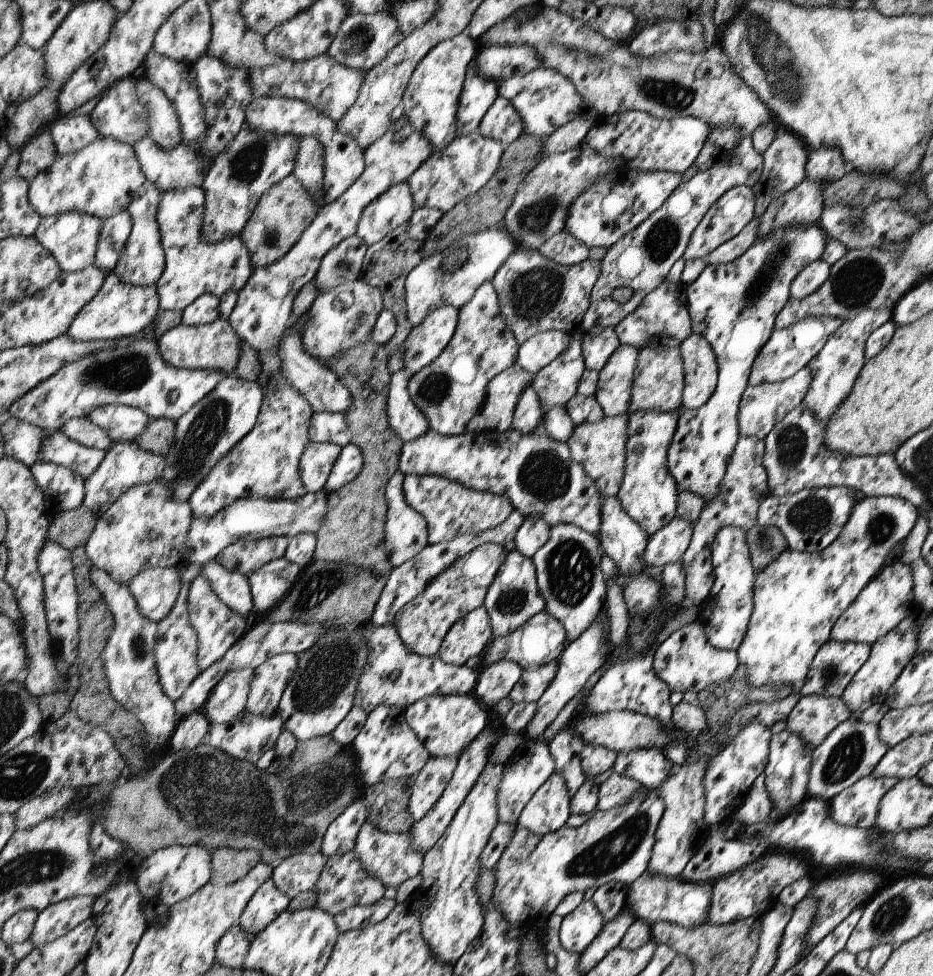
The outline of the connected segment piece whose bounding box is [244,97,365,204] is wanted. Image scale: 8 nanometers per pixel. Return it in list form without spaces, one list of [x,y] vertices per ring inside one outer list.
[[[256,97],[246,110],[244,128],[277,135],[291,134],[300,137],[316,135],[326,150],[323,178],[326,204],[334,202],[344,194],[365,169],[364,151],[359,149],[358,143],[350,135],[340,133],[331,118],[321,115],[317,108],[314,109],[304,101],[280,97]]]

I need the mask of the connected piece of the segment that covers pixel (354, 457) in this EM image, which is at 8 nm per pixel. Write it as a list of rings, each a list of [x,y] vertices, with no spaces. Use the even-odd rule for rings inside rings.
[[[348,444],[343,447],[330,476],[327,478],[324,490],[328,494],[335,493],[344,485],[354,481],[363,470],[363,462],[363,451],[355,444]]]

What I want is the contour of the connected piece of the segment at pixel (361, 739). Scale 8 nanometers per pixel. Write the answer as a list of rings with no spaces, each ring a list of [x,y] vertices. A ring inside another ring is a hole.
[[[378,705],[367,716],[366,724],[355,738],[351,751],[356,754],[365,786],[378,785],[392,779],[414,778],[432,757],[407,721],[404,711],[405,709]]]

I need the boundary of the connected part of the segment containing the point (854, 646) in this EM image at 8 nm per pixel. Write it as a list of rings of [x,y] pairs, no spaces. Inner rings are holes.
[[[826,641],[810,665],[801,696],[840,697],[870,653],[871,645],[866,643]]]

